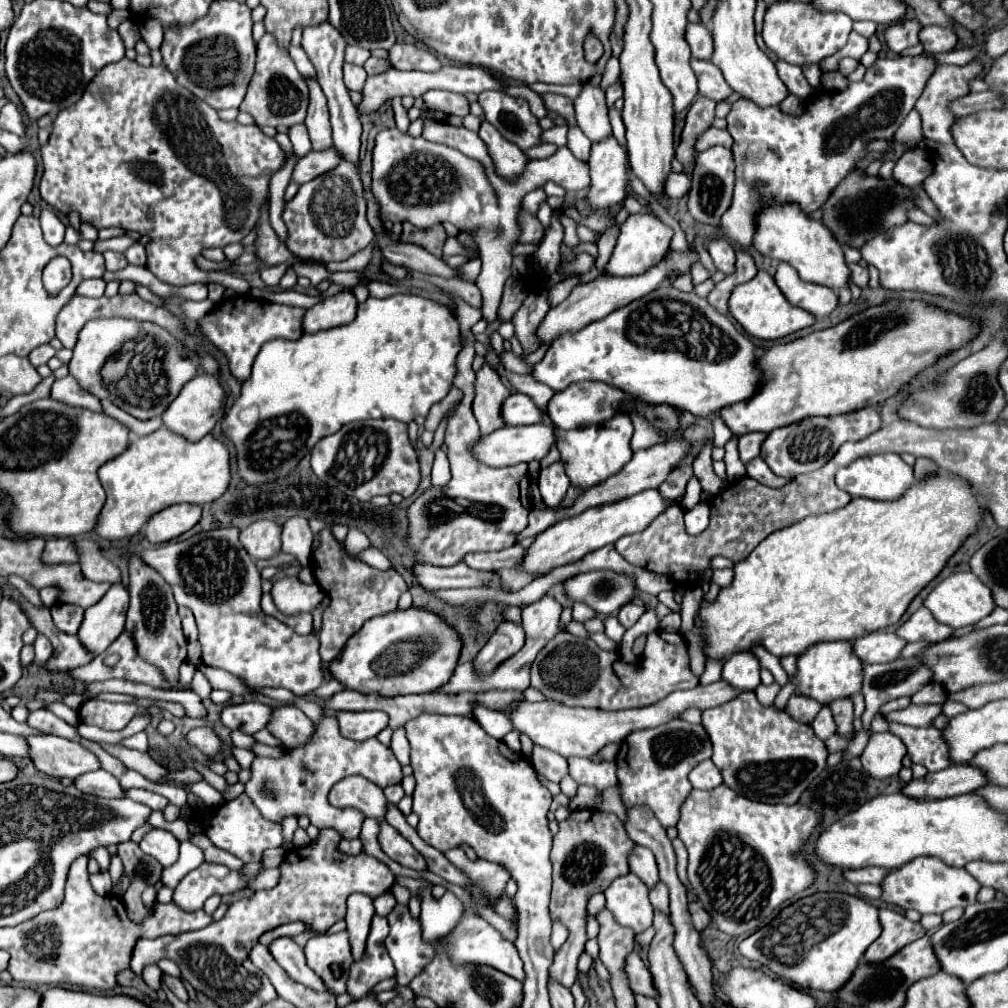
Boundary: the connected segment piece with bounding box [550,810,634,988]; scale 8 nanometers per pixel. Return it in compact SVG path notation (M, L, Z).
M576 810L564 822L560 822L560 830L554 836L550 860L552 860L552 896L550 896L550 912L552 920L560 920L570 936L556 952L550 978L566 988L576 982L578 970L576 962L584 952L586 944L586 904L594 892L604 892L614 878L620 874L628 874L628 852L634 842L628 838L624 824L616 814L606 814L598 810Z

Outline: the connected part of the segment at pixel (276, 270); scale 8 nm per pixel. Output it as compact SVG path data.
M278 264L278 266L272 266L272 268L262 268L260 274L262 274L264 284L274 288L274 286L278 286L280 278L284 276L284 272L286 272L286 264Z

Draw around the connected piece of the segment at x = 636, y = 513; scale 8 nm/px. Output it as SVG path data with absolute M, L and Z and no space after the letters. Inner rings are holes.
M644 490L640 494L634 494L634 496L618 500L618 502L588 508L582 514L564 518L564 520L556 522L554 526L550 526L548 530L544 530L542 534L538 534L534 544L528 548L524 562L518 568L526 570L526 572L546 574L552 568L558 568L558 566L564 566L570 562L578 562L586 554L598 550L598 548L604 548L608 544L614 544L622 536L646 530L650 526L650 522L672 504L676 504L676 500L664 498L658 490Z

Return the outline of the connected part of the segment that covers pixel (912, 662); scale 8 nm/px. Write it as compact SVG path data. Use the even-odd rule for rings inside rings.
M908 658L888 664L866 664L862 676L862 694L866 700L862 722L864 726L870 726L882 704L900 696L916 694L930 682L932 672L918 658Z

